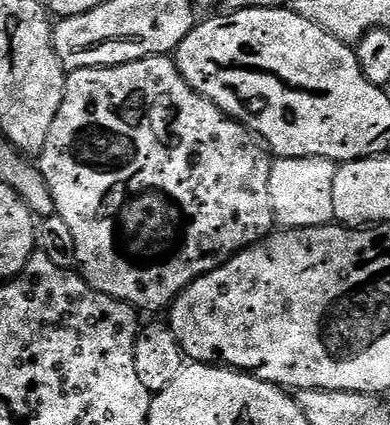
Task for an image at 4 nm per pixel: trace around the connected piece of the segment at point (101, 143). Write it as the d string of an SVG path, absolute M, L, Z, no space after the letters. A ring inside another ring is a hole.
M168 56L143 58L121 66L71 71L64 84L62 108L58 108L58 116L54 116L54 124L50 128L50 136L46 136L44 149L38 155L40 171L42 176L46 176L46 184L50 184L50 196L54 196L56 217L66 220L66 225L74 235L79 273L98 292L120 302L129 302L140 312L167 311L176 297L194 280L216 270L224 262L229 262L235 254L255 246L273 233L274 215L270 200L273 161L273 155L251 130L247 130L229 114L223 114L213 102L206 100L206 96L194 92L194 88L186 84L175 61Z

